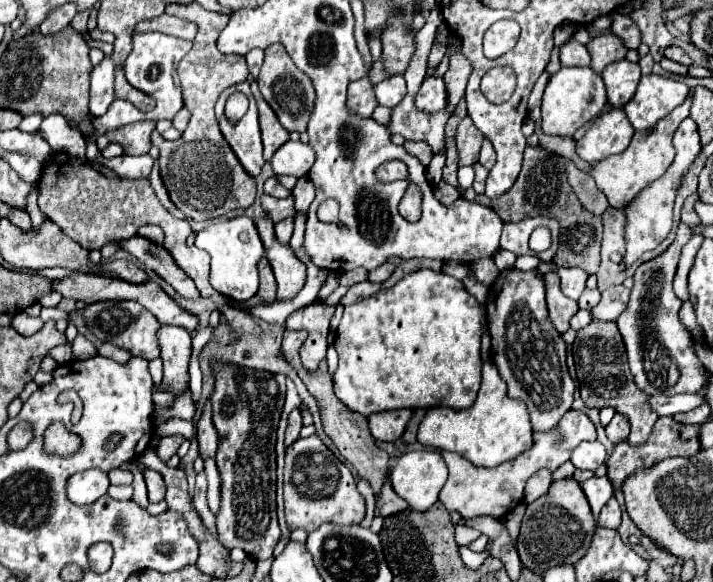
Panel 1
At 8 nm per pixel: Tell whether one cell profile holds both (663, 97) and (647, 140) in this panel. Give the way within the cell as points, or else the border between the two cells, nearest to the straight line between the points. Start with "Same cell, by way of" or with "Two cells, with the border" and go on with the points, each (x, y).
Two cells, with the border (636, 130), (653, 129), (661, 119), (664, 119), (681, 105), (688, 97), (688, 94), (691, 93)

